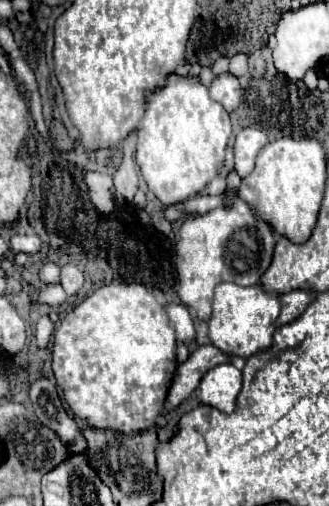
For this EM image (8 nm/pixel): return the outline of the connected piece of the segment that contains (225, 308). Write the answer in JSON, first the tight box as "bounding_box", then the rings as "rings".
{"bounding_box":[209,281,279,359],"rings":[[[229,281],[219,283],[213,299],[213,315],[209,319],[209,339],[223,353],[249,359],[257,351],[263,351],[271,345],[279,309],[279,295],[265,291],[263,285],[241,287]]]}

